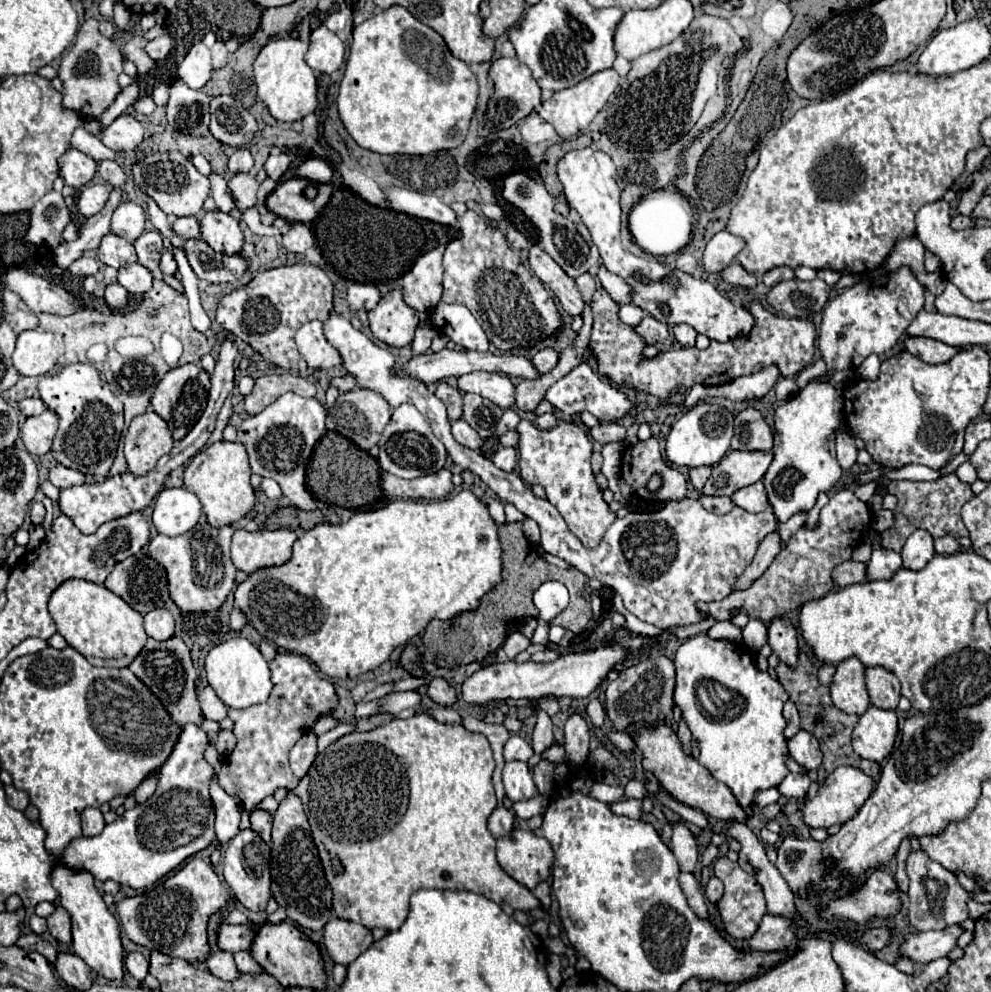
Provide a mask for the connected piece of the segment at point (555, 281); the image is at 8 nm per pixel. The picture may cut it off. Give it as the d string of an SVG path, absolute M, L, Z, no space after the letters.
M537 245L529 251L529 265L533 273L559 297L563 309L569 315L581 315L583 297L575 285L575 281Z

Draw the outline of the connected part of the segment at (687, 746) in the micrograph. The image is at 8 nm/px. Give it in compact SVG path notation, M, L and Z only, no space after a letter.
M685 721L679 723L679 733L677 733L677 737L679 737L681 745L683 745L683 751L685 751L687 755L691 755L691 731L687 729Z

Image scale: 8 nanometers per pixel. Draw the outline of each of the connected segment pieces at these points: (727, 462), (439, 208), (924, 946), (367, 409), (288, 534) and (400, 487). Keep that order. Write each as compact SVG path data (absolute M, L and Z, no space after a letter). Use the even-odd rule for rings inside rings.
M729 451L703 487L703 495L733 495L741 487L761 481L773 453L763 451Z
M385 189L387 199L391 203L391 209L419 217L419 219L429 219L441 225L455 225L457 215L455 211L445 205L439 197L435 195L425 195L419 191L409 191L409 189Z
M953 925L943 931L927 931L927 933L917 933L917 935L907 935L905 943L901 947L901 953L907 955L911 961L929 963L933 959L945 957L951 949L955 949L961 933L963 933L963 927Z
M353 389L353 391L341 393L337 397L335 405L329 409L327 429L345 435L353 443L357 443L361 449L369 451L373 445L377 445L389 419L391 419L391 407L387 405L387 401L383 397L379 397L379 393L375 393L371 389Z
M237 529L233 533L231 557L237 569L245 573L253 573L261 567L283 565L291 557L291 545L297 535L291 529L261 529L249 533L245 529Z
M441 469L439 473L417 479L401 479L389 473L381 473L381 487L395 499L443 499L455 489L449 469Z

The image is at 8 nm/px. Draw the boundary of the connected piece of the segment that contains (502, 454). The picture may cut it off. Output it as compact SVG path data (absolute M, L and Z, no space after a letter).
M501 447L495 455L493 455L493 463L503 469L503 471L513 471L517 465L517 453L513 447Z

